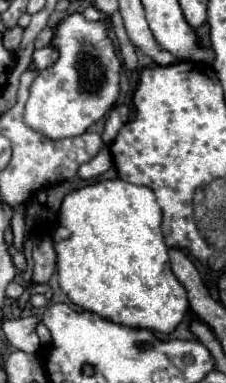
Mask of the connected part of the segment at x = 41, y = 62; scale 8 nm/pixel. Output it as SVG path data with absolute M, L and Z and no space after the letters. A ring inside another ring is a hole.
M51 45L39 49L39 51L33 51L33 61L29 65L29 69L45 69L47 65L51 65L51 61L55 61L55 49L51 49Z

